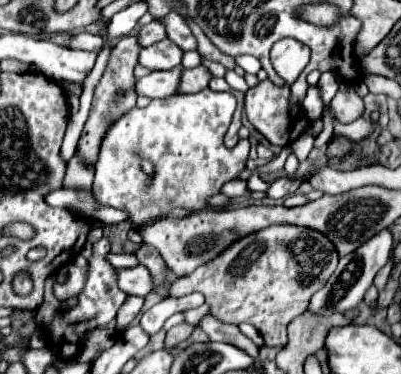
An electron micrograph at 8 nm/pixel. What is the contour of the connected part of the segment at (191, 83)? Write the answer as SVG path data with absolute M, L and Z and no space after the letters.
M197 66L191 70L183 68L183 76L179 82L179 94L193 94L193 92L201 92L203 88L207 88L211 80L211 72L205 66Z

